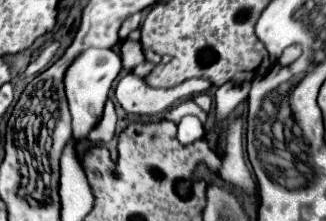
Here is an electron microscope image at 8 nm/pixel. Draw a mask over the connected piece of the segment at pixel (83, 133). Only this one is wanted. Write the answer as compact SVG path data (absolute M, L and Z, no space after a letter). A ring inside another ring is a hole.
M94 47L80 53L74 59L74 63L68 67L64 85L66 85L66 97L68 97L68 105L70 105L70 113L72 113L72 131L74 131L76 139L86 139L88 131L100 121L104 103L108 99L108 91L112 87L112 81L120 73L120 69L122 69L122 61L116 51L94 49Z

